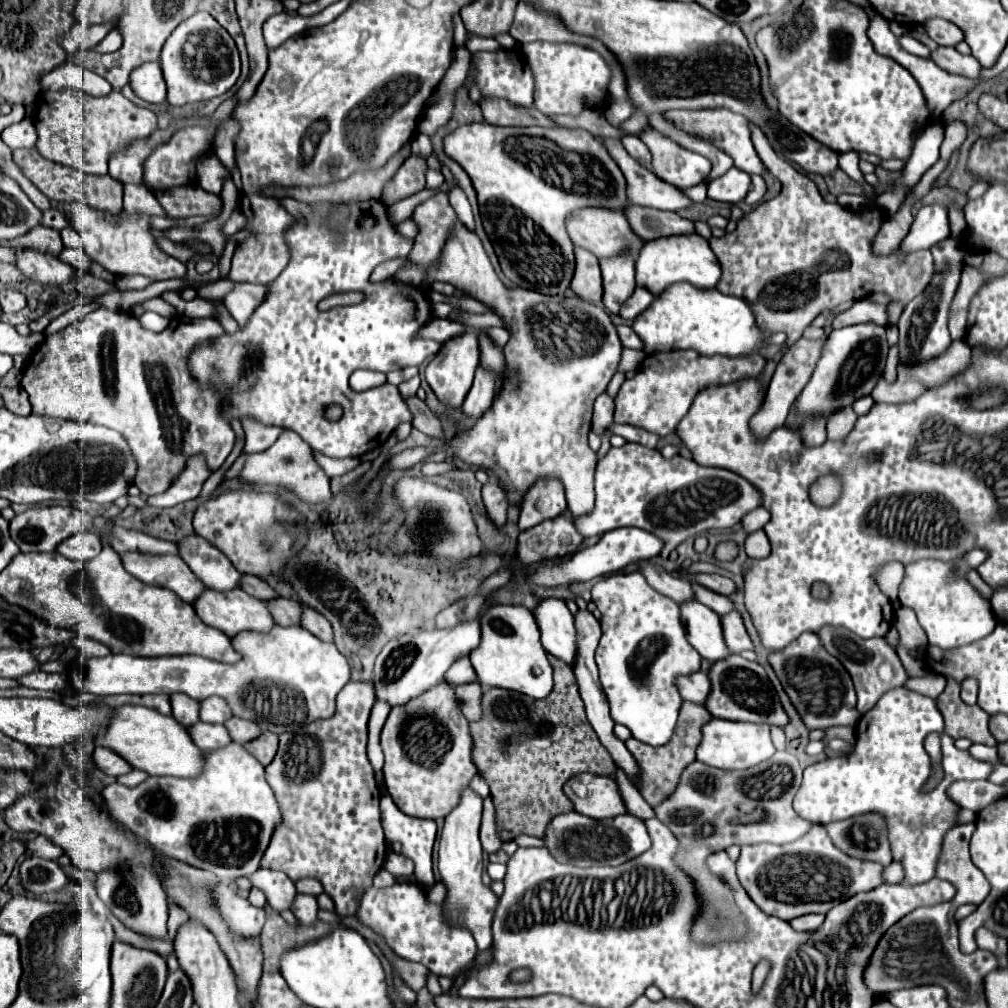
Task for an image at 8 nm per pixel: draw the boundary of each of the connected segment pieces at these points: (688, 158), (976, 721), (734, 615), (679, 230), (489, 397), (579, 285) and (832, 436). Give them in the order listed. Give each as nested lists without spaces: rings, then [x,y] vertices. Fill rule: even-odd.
[[[653,126],[643,128],[639,132],[639,138],[653,154],[655,176],[677,188],[699,184],[705,178],[707,170],[711,170],[711,162],[705,156],[683,148]]]
[[[947,678],[947,688],[937,698],[937,708],[945,718],[945,732],[951,738],[969,738],[987,746],[997,744],[987,728],[989,714],[979,706],[965,704],[959,698],[959,684],[955,680]]]
[[[731,612],[727,616],[723,616],[723,636],[725,642],[729,644],[729,650],[733,654],[739,654],[743,650],[753,650],[753,642],[747,634],[747,628],[743,624],[743,616],[741,612]]]
[[[627,206],[625,216],[637,236],[645,242],[665,236],[681,236],[681,234],[695,234],[695,226],[691,220],[681,218],[677,212],[663,212],[655,208],[643,206]]]
[[[477,368],[475,382],[463,402],[463,414],[479,418],[481,414],[485,414],[491,408],[493,400],[495,400],[493,376],[489,376],[489,372],[485,372],[483,368]]]
[[[577,248],[577,266],[575,266],[575,276],[571,280],[571,290],[589,302],[601,302],[603,298],[603,280],[601,280],[601,270],[599,270],[599,260],[583,250]]]
[[[843,408],[841,412],[835,412],[833,416],[829,416],[827,440],[844,440],[855,426],[857,418],[853,408]]]

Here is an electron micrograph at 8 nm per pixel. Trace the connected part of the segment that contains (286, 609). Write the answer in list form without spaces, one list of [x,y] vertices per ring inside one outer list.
[[[277,598],[271,600],[269,610],[279,626],[301,626],[301,616],[303,616],[303,606],[291,598]]]

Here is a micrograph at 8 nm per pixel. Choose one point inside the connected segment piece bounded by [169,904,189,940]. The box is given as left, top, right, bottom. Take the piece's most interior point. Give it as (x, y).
(176, 915)

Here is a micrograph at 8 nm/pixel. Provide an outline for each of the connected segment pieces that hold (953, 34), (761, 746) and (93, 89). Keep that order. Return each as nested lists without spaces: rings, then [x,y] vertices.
[[[941,18],[929,20],[925,24],[925,28],[927,28],[929,38],[933,38],[939,46],[957,46],[959,42],[963,42],[961,28],[957,28],[955,24],[951,24],[947,20],[941,20]]]
[[[713,718],[703,726],[703,740],[697,748],[697,760],[723,770],[745,770],[769,760],[773,754],[775,754],[775,746],[771,742],[767,724],[731,722],[721,718]]]
[[[85,70],[85,86],[83,86],[83,90],[95,97],[105,96],[110,93],[110,84],[101,76],[97,76],[95,72]]]

